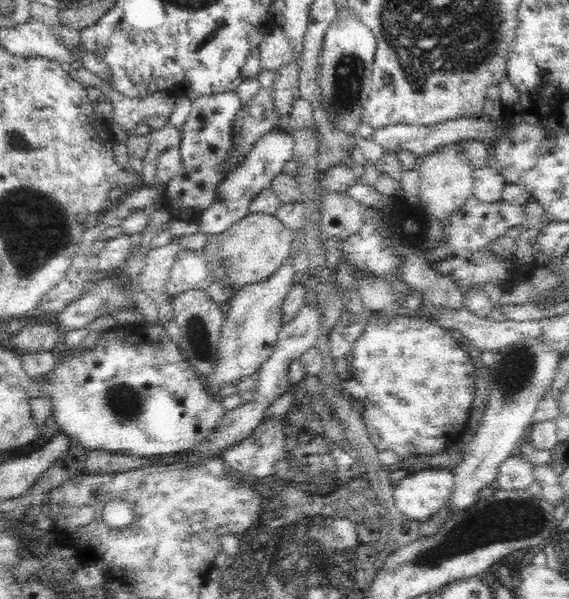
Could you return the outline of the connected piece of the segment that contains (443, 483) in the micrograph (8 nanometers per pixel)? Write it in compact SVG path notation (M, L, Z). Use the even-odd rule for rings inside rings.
M448 469L419 470L394 487L396 514L423 522L448 503L455 488L455 476Z

